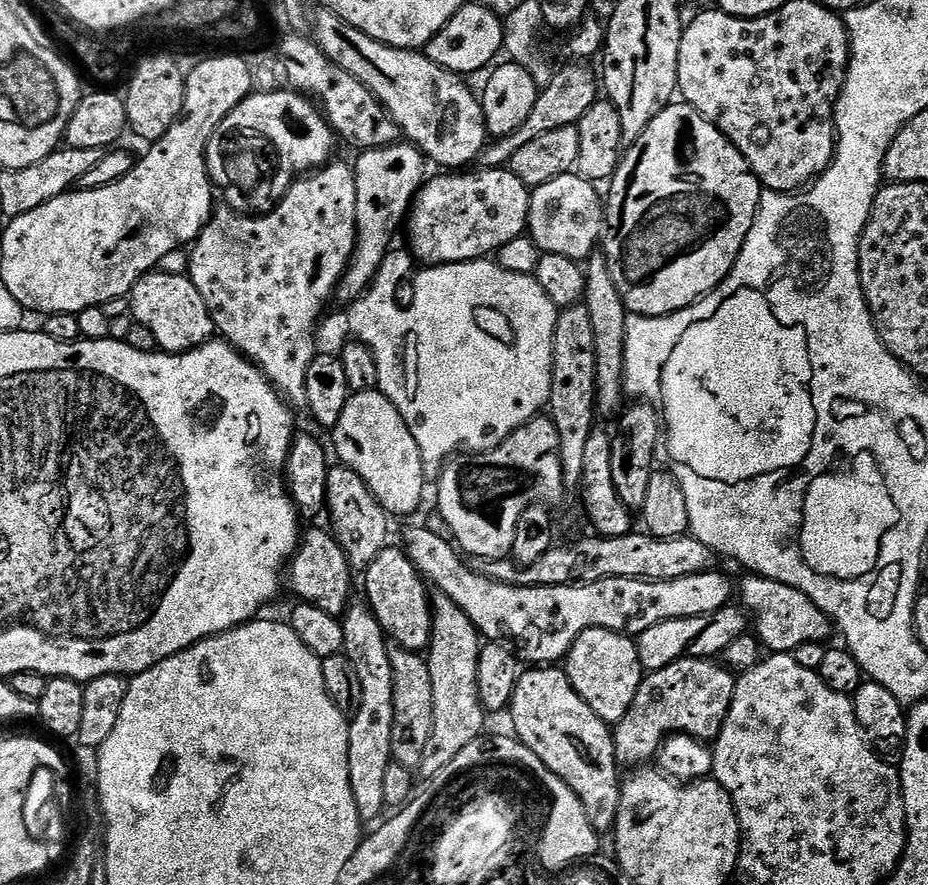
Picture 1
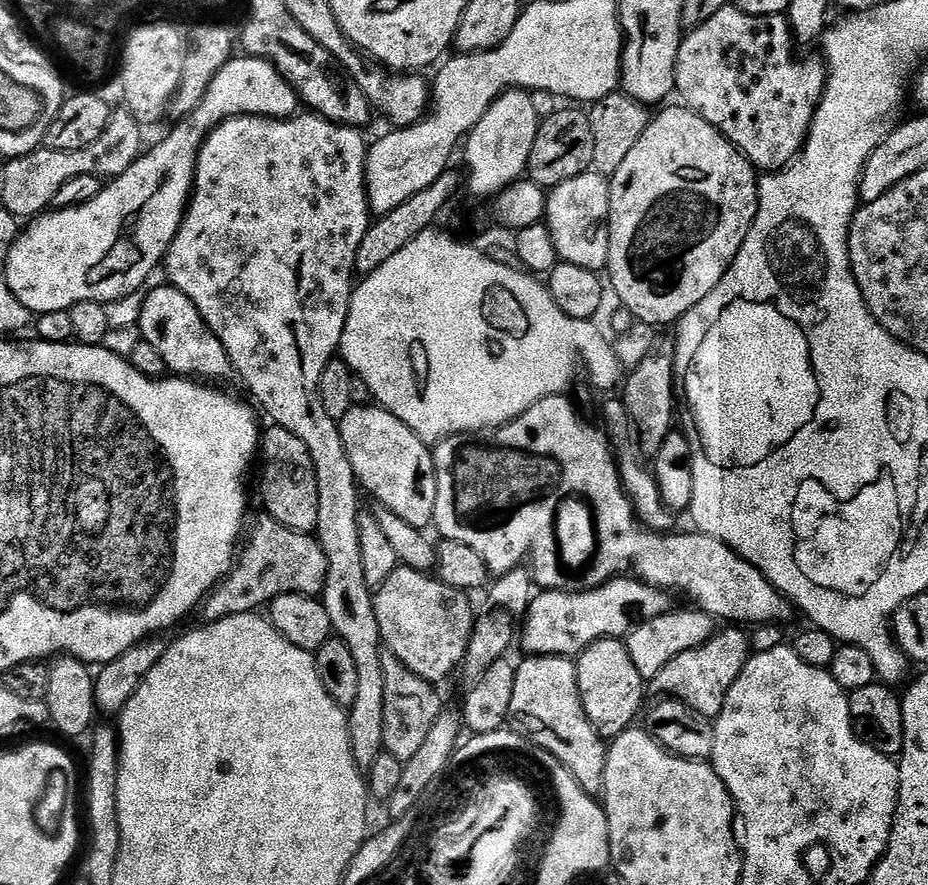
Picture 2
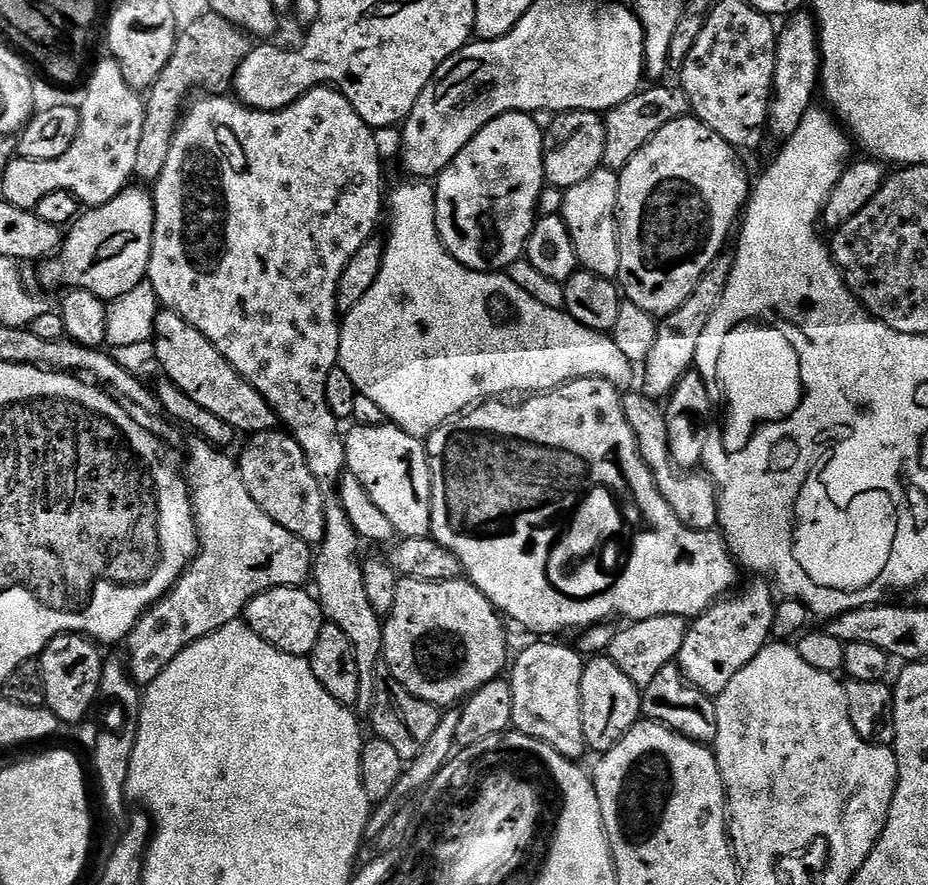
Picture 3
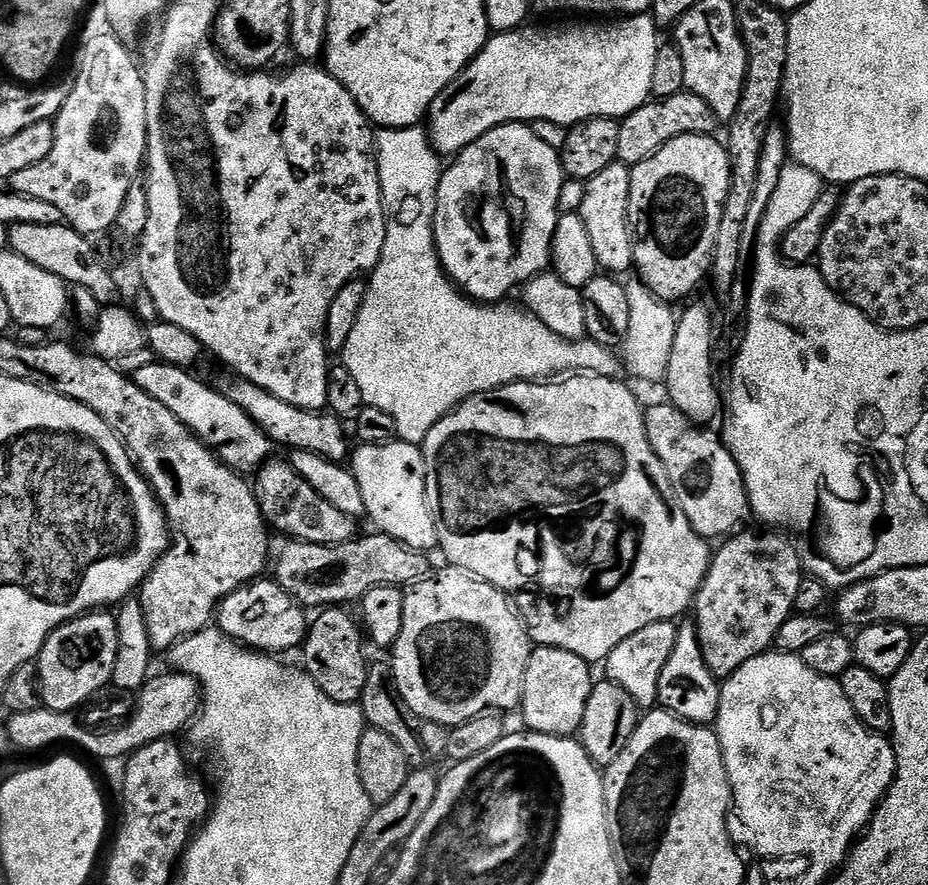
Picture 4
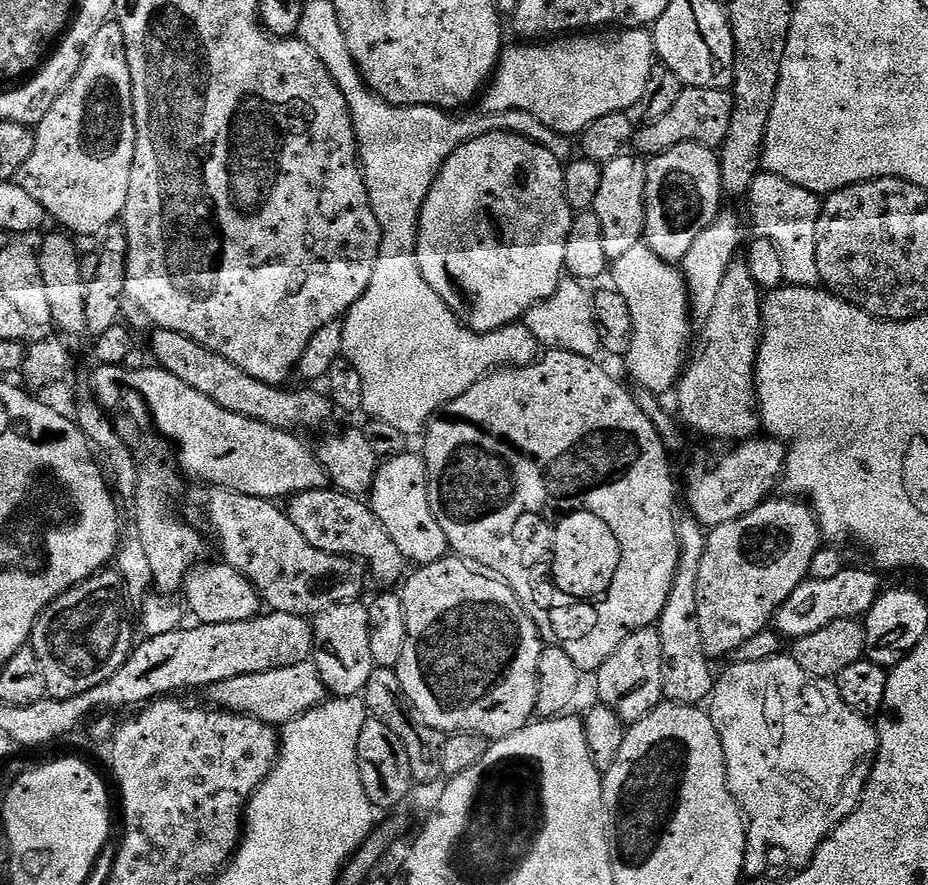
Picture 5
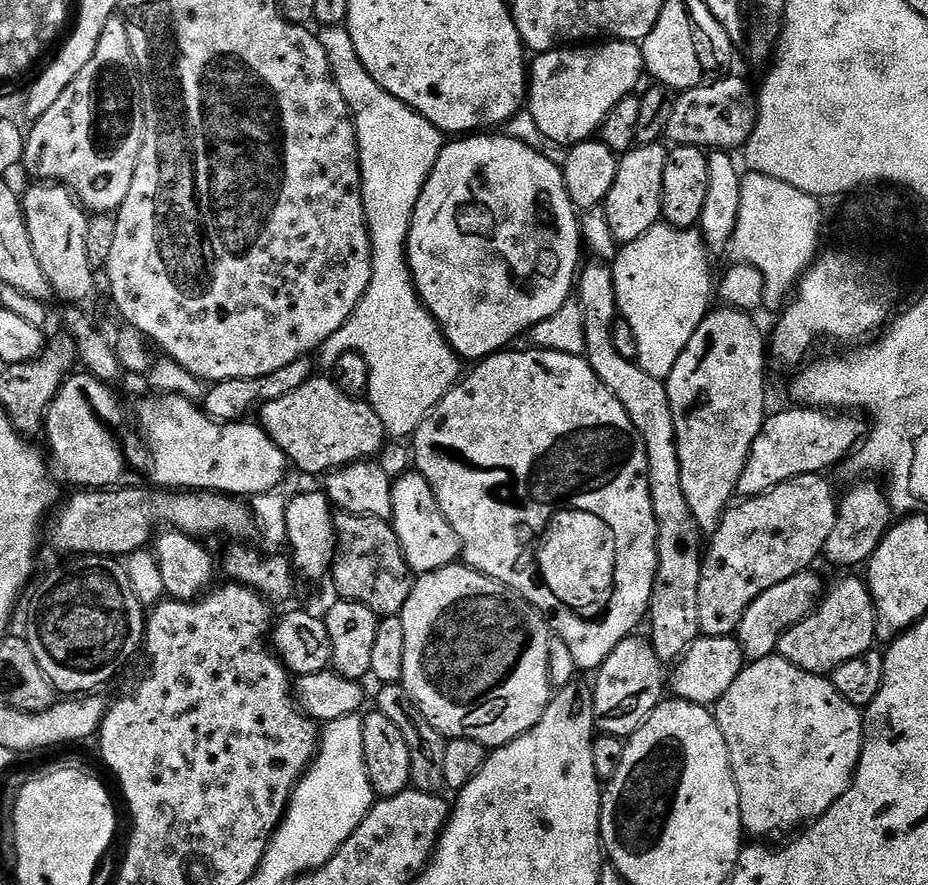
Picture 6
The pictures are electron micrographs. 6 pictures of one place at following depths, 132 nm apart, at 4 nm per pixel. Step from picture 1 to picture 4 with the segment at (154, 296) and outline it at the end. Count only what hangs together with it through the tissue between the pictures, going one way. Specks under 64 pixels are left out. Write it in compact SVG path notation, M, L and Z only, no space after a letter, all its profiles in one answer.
M232 378L228 385L222 388L225 396L241 408L244 413L265 432L273 445L280 444L287 450L297 452L313 452L322 458L332 460L336 464L344 464L349 459L348 436L344 433L341 417L329 414L327 411L311 412L298 406L290 406L290 402L282 402L282 398L274 398L262 386L254 386L254 382L243 378Z

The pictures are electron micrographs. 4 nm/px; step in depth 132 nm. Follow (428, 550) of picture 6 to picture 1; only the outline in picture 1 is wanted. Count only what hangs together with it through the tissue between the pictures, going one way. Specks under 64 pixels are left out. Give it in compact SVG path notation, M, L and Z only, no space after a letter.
M383 392L351 393L346 410L342 410L342 418L338 418L330 436L335 459L337 456L343 467L354 470L354 474L366 482L385 512L396 517L408 516L419 510L426 483L422 454L418 450L418 442L414 442L414 434L410 434L410 426L406 426L394 402L390 402Z

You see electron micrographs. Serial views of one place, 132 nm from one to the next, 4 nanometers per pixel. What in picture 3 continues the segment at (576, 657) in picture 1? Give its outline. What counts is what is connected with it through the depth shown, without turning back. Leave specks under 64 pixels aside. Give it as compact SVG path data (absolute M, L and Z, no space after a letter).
M607 654L593 656L585 663L580 687L580 713L584 742L596 754L609 752L642 719L642 692L637 684Z

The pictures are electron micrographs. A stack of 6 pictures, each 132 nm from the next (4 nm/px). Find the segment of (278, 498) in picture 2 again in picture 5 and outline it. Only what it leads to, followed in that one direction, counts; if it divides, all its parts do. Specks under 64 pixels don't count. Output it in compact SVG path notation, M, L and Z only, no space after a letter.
M331 486L315 488L291 497L287 501L286 511L290 522L294 522L294 527L302 533L306 542L310 542L310 546L314 546L314 550L322 550L331 556L351 556L353 560L363 562L371 579L373 576L381 584L381 589L391 589L405 579L406 561L402 550L398 550L394 538L386 534L386 526L382 526L374 514L371 503L361 497L347 496Z

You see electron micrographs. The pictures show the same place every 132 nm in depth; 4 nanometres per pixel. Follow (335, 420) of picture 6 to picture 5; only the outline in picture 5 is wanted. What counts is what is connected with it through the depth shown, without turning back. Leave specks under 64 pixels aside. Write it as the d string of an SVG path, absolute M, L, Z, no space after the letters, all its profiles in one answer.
M156 328L153 333L151 359L159 367L174 374L178 382L190 386L190 390L198 390L198 394L210 398L214 406L230 410L230 414L242 414L242 418L257 420L271 428L291 433L300 430L296 428L320 428L334 415L332 401L323 391L311 392L308 389L311 387L300 386L304 388L297 392L287 392L287 387L267 384L246 374L246 370L238 370L238 366L234 366L230 358L214 354L214 350L194 342L194 338L178 334L178 330Z

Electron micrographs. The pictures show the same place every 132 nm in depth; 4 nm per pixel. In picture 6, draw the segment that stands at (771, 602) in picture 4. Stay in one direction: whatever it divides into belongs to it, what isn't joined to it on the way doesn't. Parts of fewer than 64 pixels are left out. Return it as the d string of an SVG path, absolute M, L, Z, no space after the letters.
M823 475L799 476L793 480L774 486L766 494L750 496L733 503L720 519L720 525L711 533L706 551L700 565L700 581L698 582L698 622L700 631L705 636L731 636L740 625L742 614L758 598L758 594L766 594L770 586L778 586L778 582L786 582L786 578L794 578L794 574L809 571L812 563L821 559L826 538L830 538L830 530L834 530L838 496L832 493L830 485L824 481Z

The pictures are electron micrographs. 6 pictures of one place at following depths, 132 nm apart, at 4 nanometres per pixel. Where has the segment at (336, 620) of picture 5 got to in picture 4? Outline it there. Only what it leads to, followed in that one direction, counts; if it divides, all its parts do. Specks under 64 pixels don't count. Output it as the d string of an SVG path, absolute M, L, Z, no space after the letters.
M329 606L315 613L302 645L302 668L318 686L318 690L322 690L322 694L334 698L334 702L355 704L366 686L370 660L364 657L365 633L357 617L353 613L352 617L348 611L344 606Z

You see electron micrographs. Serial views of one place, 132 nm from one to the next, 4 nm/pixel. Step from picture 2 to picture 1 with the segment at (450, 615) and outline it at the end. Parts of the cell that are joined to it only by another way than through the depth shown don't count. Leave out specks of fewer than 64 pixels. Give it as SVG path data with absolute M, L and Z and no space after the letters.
M389 546L384 548L382 554L378 554L378 558L374 558L374 562L370 562L370 566L363 569L362 576L364 576L364 592L368 595L366 603L378 618L385 636L393 645L411 652L423 653L432 637L432 601L424 577L416 569L414 562L410 562L410 558L405 554L403 547Z

